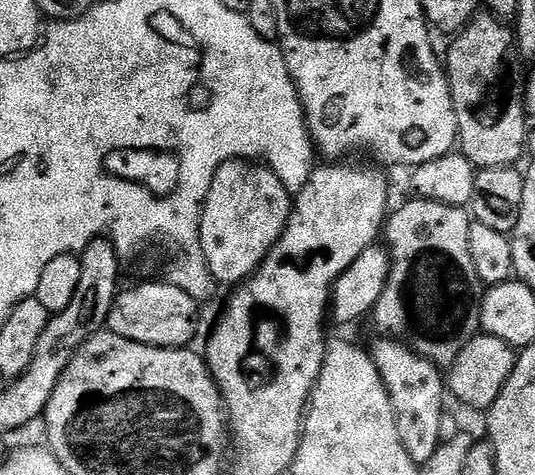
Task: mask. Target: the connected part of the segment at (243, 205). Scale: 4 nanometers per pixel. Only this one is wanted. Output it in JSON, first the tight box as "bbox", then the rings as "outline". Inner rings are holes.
{"bbox":[200,160,293,283],"outline":[[[237,160],[222,164],[222,168],[218,168],[200,217],[200,247],[208,262],[208,270],[216,277],[217,283],[245,282],[264,263],[264,258],[274,248],[286,228],[288,217],[292,214],[293,201],[293,195],[289,194],[282,180],[278,180],[278,176],[274,176],[274,172],[263,164],[252,160]]]}

